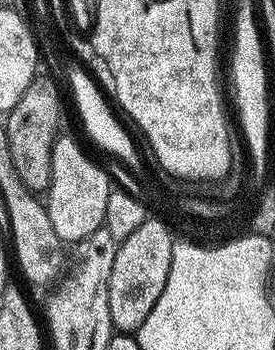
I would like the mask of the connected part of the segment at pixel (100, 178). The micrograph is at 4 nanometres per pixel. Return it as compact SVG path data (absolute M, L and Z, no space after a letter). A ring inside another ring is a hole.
M64 134L57 135L52 144L51 176L46 187L46 207L57 241L84 240L87 236L94 235L100 228L100 222L106 218L106 202L110 191L109 173L95 159L93 160Z

